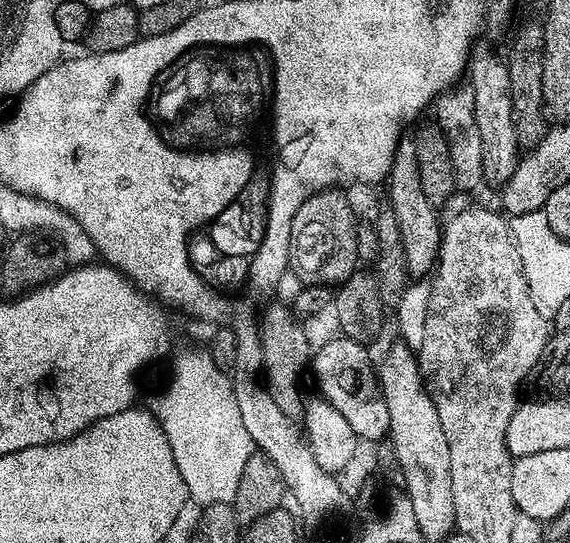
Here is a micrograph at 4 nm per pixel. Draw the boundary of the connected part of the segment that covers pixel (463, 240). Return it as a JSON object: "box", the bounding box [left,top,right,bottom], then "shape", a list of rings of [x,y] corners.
{"box":[416,208,552,514],"shape":[[[466,208],[463,212],[456,213],[450,221],[445,221],[442,230],[442,245],[438,251],[438,266],[433,273],[430,284],[430,301],[426,311],[424,334],[420,337],[422,349],[419,347],[416,352],[418,371],[422,374],[422,383],[426,385],[426,390],[436,406],[436,414],[440,414],[440,426],[444,426],[444,438],[448,438],[448,454],[452,458],[452,502],[454,510],[460,510],[460,514],[512,514],[512,506],[514,505],[512,466],[514,460],[506,445],[508,422],[512,422],[512,414],[518,409],[520,403],[518,391],[521,390],[526,375],[534,367],[536,367],[535,369],[539,367],[546,342],[552,335],[552,328],[547,317],[541,316],[532,303],[532,294],[528,290],[528,282],[524,278],[520,254],[510,233],[507,217],[501,211],[498,212],[493,212],[490,208]]]}

